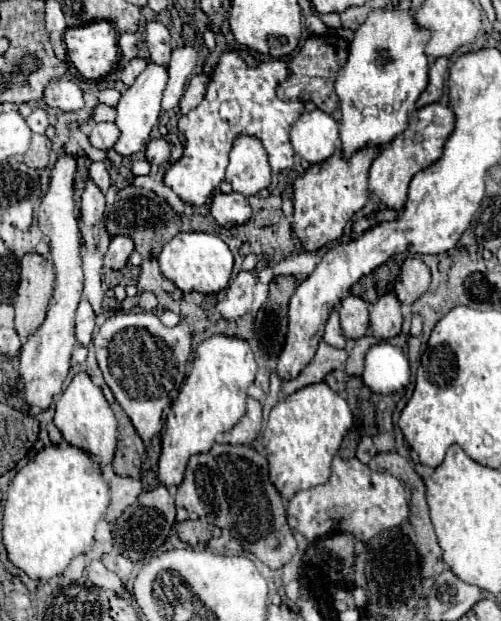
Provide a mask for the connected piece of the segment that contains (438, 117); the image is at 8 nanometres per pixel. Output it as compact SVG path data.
M430 104L410 114L410 126L398 134L392 142L388 142L380 154L374 158L370 166L370 192L374 192L382 204L392 210L402 210L406 204L408 184L412 176L430 164L434 164L444 150L448 136L454 130L454 112L442 104Z

